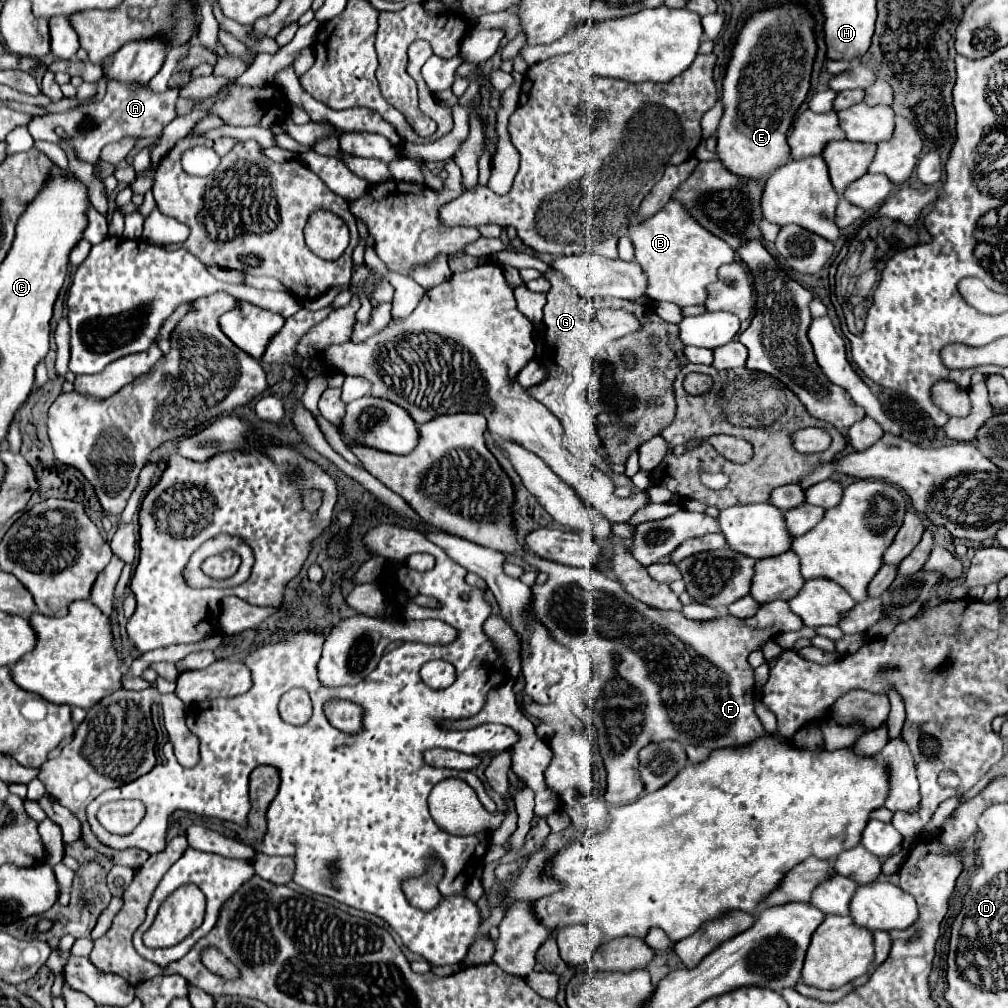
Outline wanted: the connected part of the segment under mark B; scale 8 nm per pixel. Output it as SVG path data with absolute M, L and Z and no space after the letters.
M670 199L656 215L644 221L632 219L628 235L636 249L636 261L648 275L646 295L654 301L670 301L680 307L704 305L706 285L716 281L718 267L734 261L732 247L696 223L678 199Z

